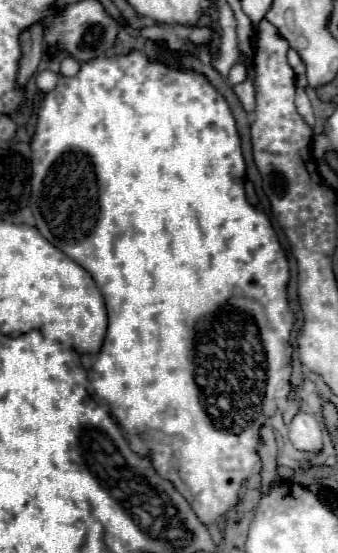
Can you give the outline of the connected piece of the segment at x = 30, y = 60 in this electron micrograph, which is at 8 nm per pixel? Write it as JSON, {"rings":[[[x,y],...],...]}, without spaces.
{"rings":[[[33,25],[21,35],[23,59],[21,59],[21,67],[19,67],[19,79],[17,79],[19,85],[25,85],[37,73],[37,67],[41,63],[43,43],[45,43],[41,29],[43,29],[41,25]]]}

